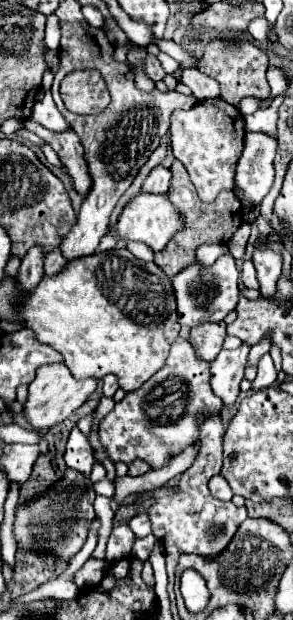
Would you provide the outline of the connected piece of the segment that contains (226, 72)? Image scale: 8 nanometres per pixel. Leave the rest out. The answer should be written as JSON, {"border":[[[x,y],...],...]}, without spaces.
{"border":[[[210,40],[206,44],[206,50],[198,62],[198,70],[206,76],[218,80],[220,84],[220,98],[226,100],[232,106],[238,106],[238,102],[244,96],[254,96],[260,100],[270,98],[270,86],[266,82],[266,68],[268,68],[268,54],[258,48],[256,44],[248,40]]]}

